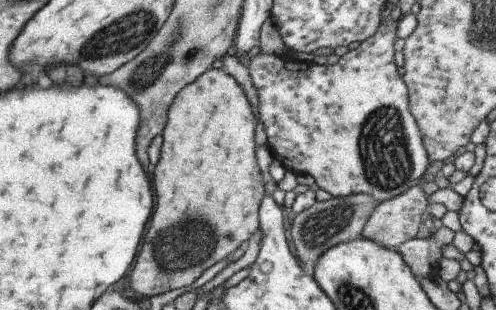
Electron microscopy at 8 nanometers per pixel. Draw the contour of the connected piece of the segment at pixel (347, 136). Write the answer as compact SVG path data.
M386 17L381 21L377 32L359 44L358 48L351 48L347 50L343 56L333 64L333 66L323 65L318 66L312 62L299 62L293 59L286 59L284 57L275 56L275 54L263 54L259 52L249 62L244 65L249 80L255 88L257 94L257 118L264 129L266 135L266 146L273 155L274 159L279 161L283 169L289 172L300 175L308 174L314 180L317 188L325 190L327 194L333 197L346 197L351 194L369 194L373 200L383 202L391 197L397 196L405 190L416 186L419 176L423 174L425 168L428 166L427 152L423 148L417 124L409 112L409 96L407 96L407 88L401 78L401 73L395 67L393 60L393 44L395 44L397 22L393 22L391 18Z

